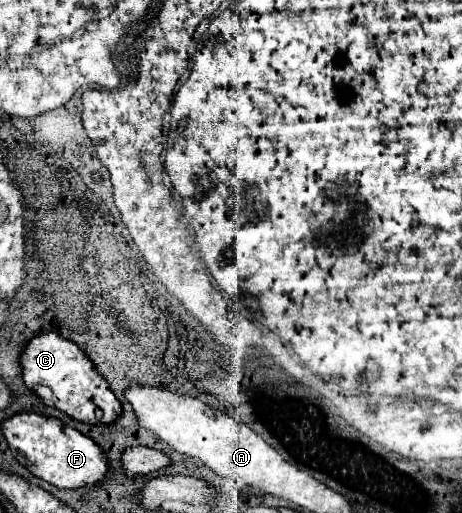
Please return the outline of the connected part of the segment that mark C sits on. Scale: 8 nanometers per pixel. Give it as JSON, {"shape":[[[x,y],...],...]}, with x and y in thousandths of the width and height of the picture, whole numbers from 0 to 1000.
{"shape":[[[84,649],[84,657],[71,657],[50,684],[45,712],[58,754],[67,758],[76,750],[106,754],[115,774],[102,782],[102,789],[136,801],[162,821],[180,821],[193,828],[236,828],[266,801],[236,747],[210,727],[193,696],[162,669],[141,665],[123,649]]]}

